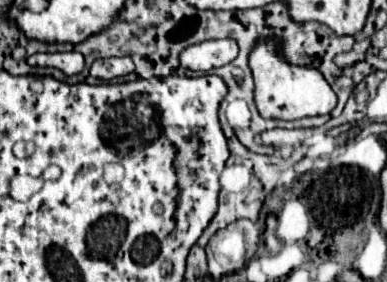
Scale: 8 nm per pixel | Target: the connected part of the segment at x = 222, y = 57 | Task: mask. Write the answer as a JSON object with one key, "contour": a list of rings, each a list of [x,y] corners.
{"contour":[[[233,38],[223,40],[205,40],[193,46],[187,46],[179,54],[179,62],[187,70],[213,70],[217,66],[229,64],[237,58],[237,42]]]}

